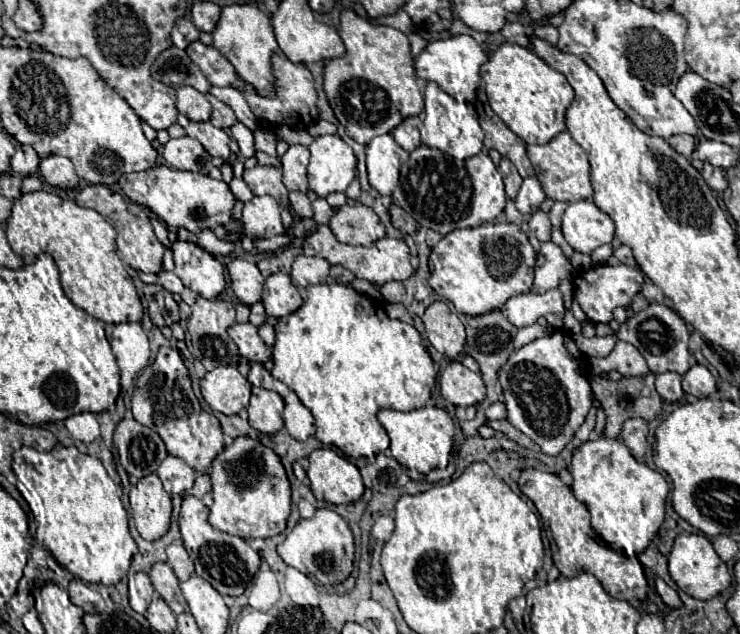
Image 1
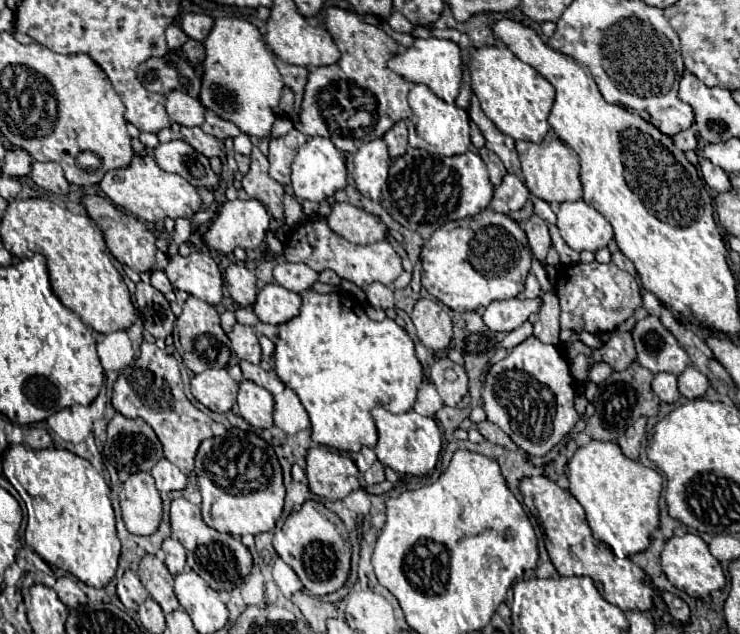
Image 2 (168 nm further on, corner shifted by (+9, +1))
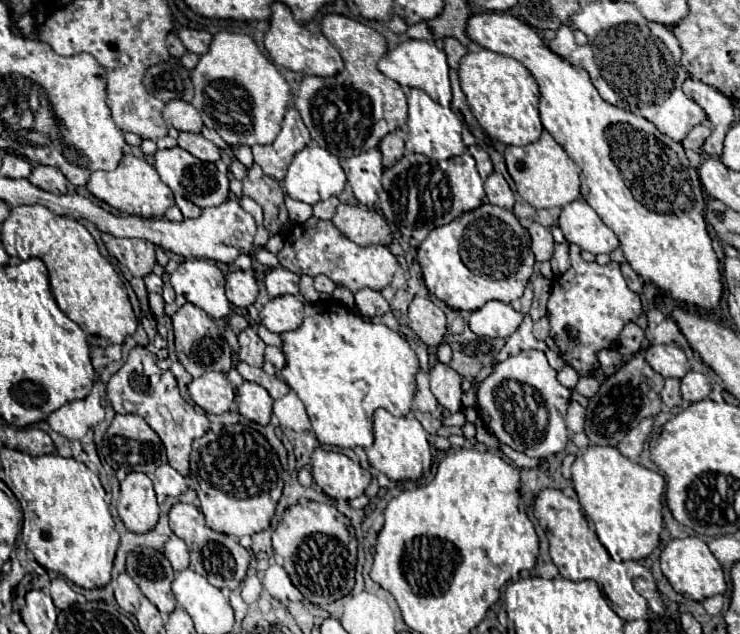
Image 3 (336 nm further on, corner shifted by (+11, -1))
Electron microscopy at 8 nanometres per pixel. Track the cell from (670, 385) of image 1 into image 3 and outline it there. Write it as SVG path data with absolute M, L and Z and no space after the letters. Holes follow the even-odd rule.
M667 378L665 386L661 390L661 400L665 406L673 408L673 406L681 406L681 392L679 392L679 380L677 378Z

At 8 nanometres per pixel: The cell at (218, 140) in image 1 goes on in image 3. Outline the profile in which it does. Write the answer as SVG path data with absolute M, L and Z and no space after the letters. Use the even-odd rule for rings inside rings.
M179 132L179 138L177 138L179 146L187 152L191 152L195 158L199 160L205 160L205 162L217 162L219 160L219 148L205 140L201 134L191 134L191 132Z

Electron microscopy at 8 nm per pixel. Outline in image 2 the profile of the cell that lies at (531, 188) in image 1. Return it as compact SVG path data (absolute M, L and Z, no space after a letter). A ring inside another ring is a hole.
M505 174L501 184L495 186L495 198L501 198L507 202L509 210L521 210L527 198L531 196L523 180L519 180L515 174Z

